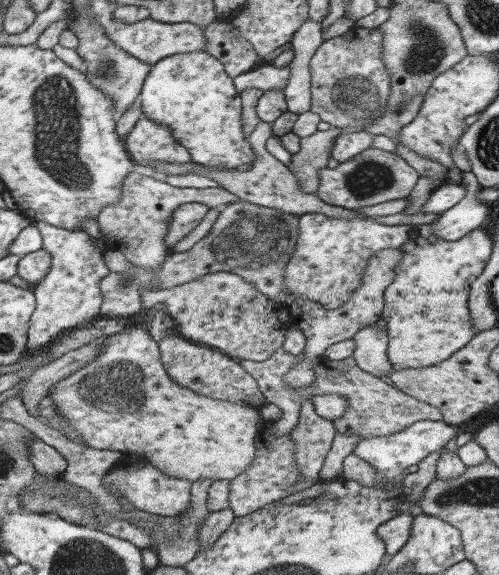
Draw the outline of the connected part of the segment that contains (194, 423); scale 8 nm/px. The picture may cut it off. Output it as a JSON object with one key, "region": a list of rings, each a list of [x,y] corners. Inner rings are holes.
{"region":[[[147,315],[143,316],[138,326],[105,337],[101,352],[89,364],[51,384],[45,395],[53,401],[53,409],[65,417],[65,423],[75,429],[77,437],[88,447],[121,453],[123,458],[127,454],[137,456],[144,460],[145,466],[153,465],[165,475],[191,483],[197,479],[229,481],[235,478],[253,460],[259,408],[213,399],[171,381],[161,364],[158,343],[147,333],[150,320]]]}

